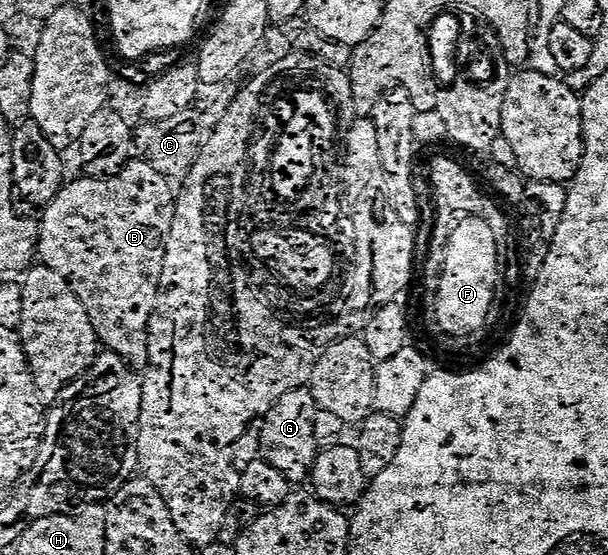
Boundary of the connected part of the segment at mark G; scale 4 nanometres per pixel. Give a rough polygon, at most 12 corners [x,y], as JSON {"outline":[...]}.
{"outline":[[295,388],[264,415],[259,459],[300,486],[316,460],[317,406]]}

